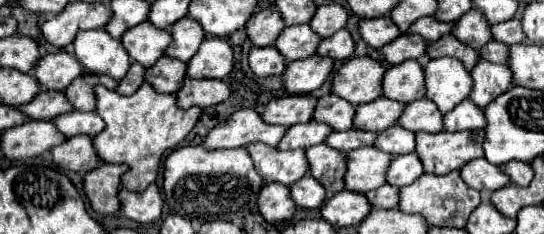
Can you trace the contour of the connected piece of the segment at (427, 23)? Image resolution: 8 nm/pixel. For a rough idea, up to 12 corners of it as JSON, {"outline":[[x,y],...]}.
{"outline":[[418,18],[406,34],[422,34],[426,42],[448,34],[452,24]]}

